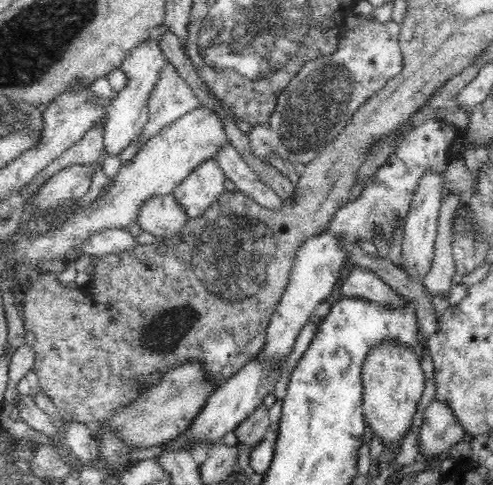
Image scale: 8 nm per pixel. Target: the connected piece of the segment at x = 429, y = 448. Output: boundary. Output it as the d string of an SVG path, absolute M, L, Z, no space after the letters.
M434 398L423 414L419 432L420 461L436 455L445 456L449 447L465 439L466 434L452 409Z

